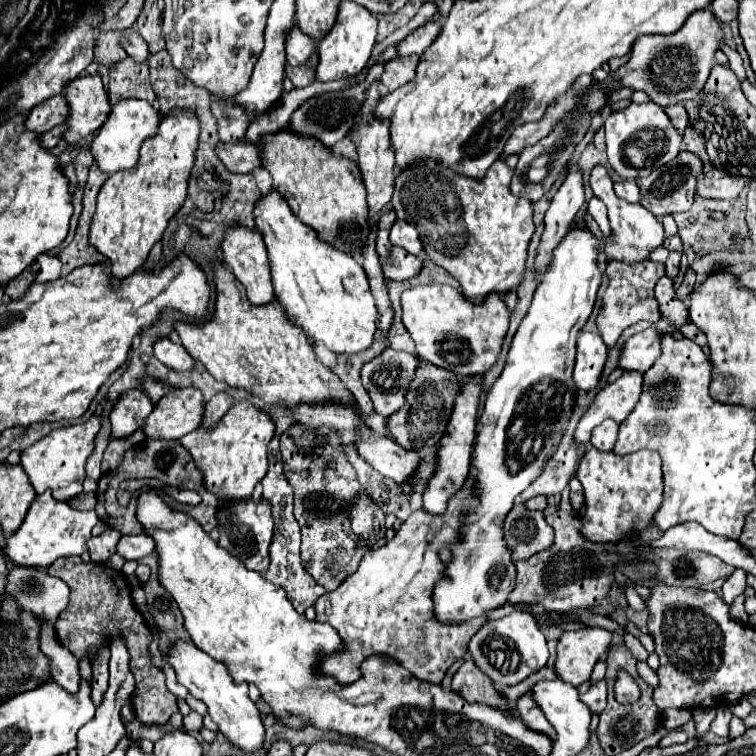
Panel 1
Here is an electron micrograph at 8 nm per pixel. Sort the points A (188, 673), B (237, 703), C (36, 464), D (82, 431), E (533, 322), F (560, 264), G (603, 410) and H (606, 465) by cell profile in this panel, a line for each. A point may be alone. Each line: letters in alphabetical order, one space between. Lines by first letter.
A B
C D
E F
G
H

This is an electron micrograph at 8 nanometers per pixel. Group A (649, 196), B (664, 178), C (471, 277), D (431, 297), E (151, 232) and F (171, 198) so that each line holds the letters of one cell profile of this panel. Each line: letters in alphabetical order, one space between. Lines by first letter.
A B
C
D
E F

